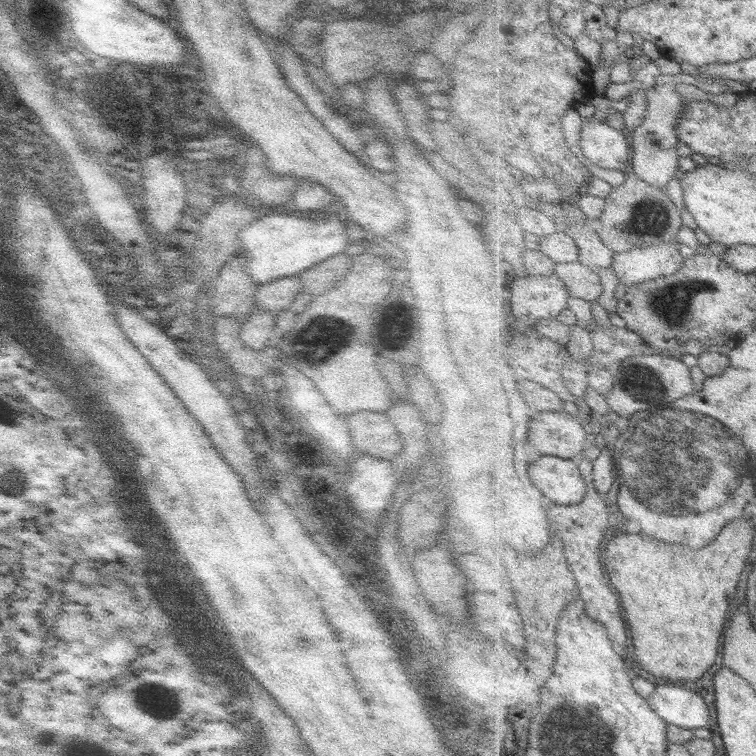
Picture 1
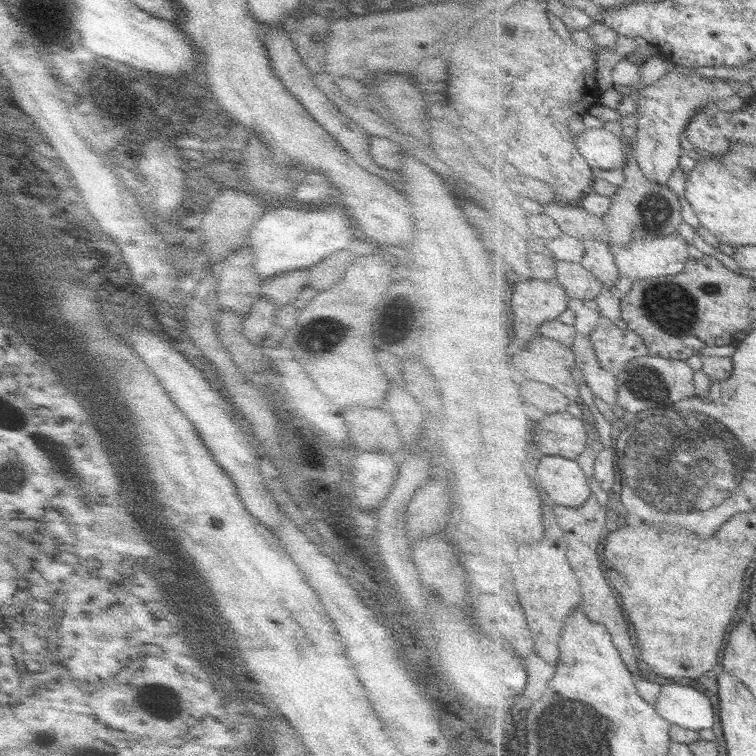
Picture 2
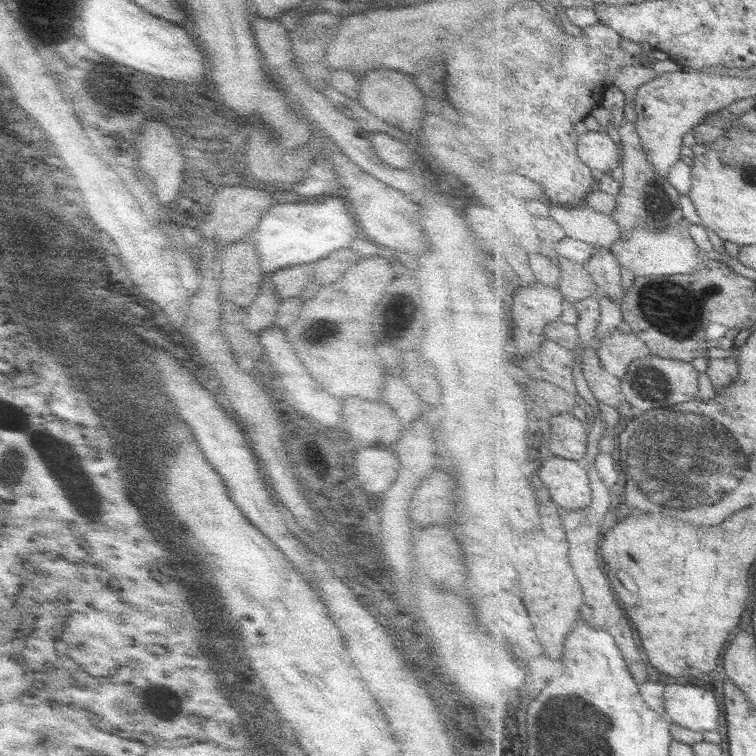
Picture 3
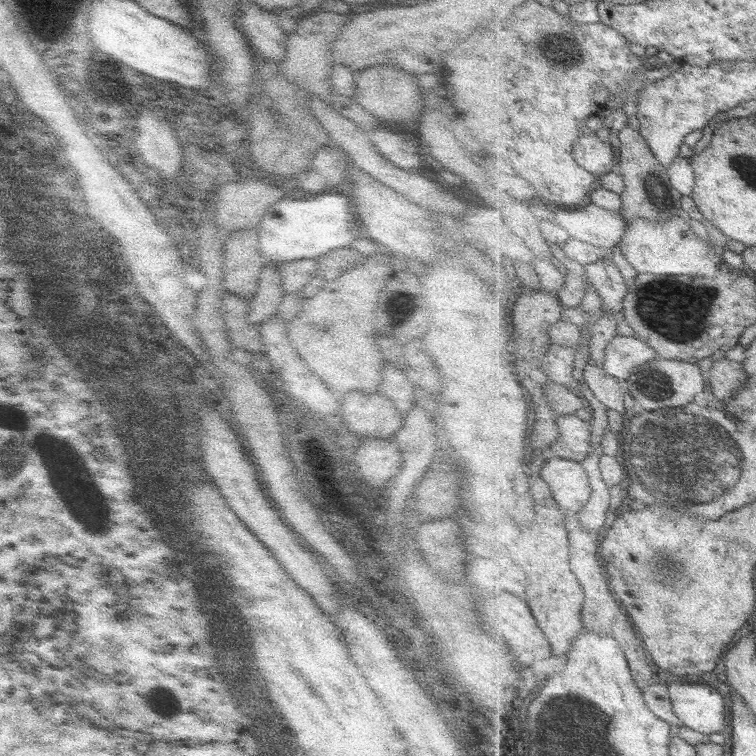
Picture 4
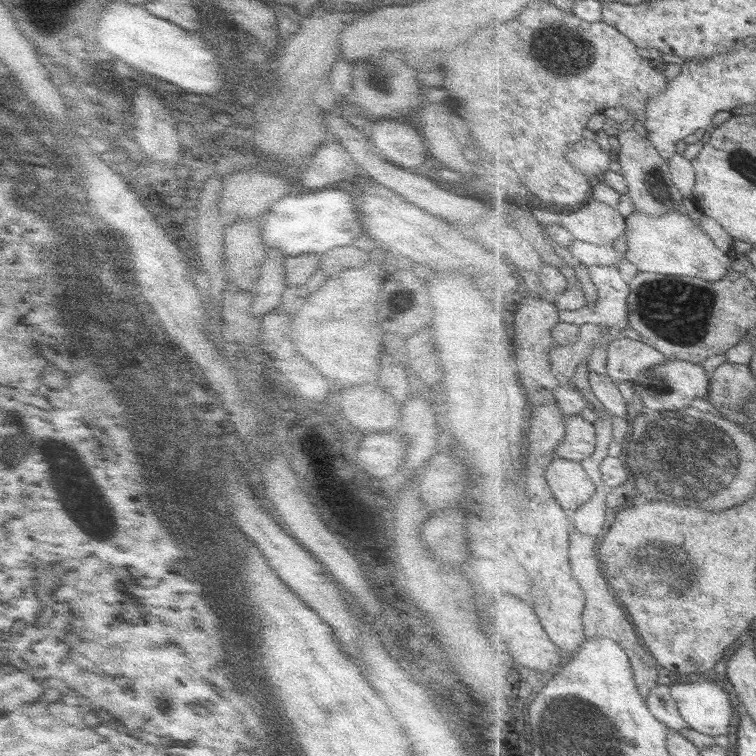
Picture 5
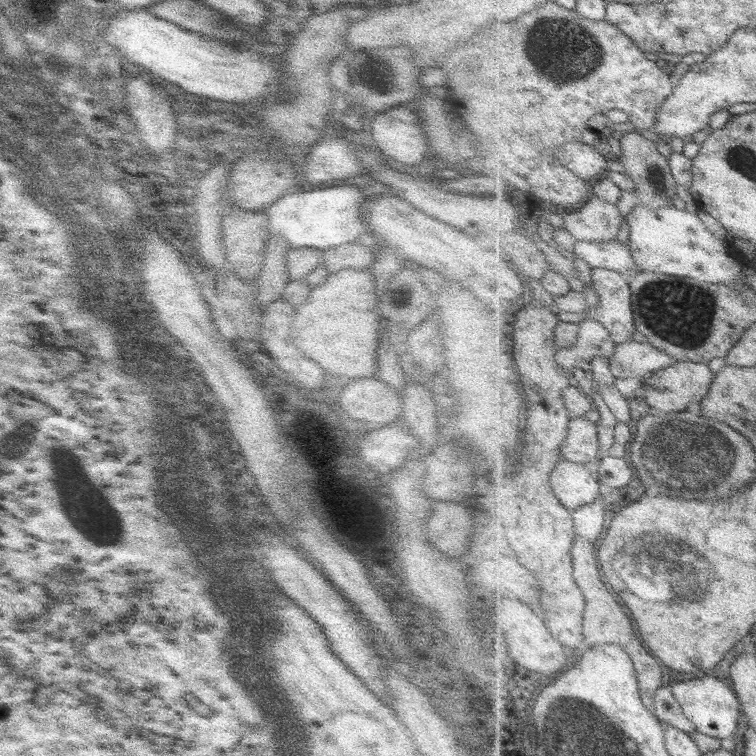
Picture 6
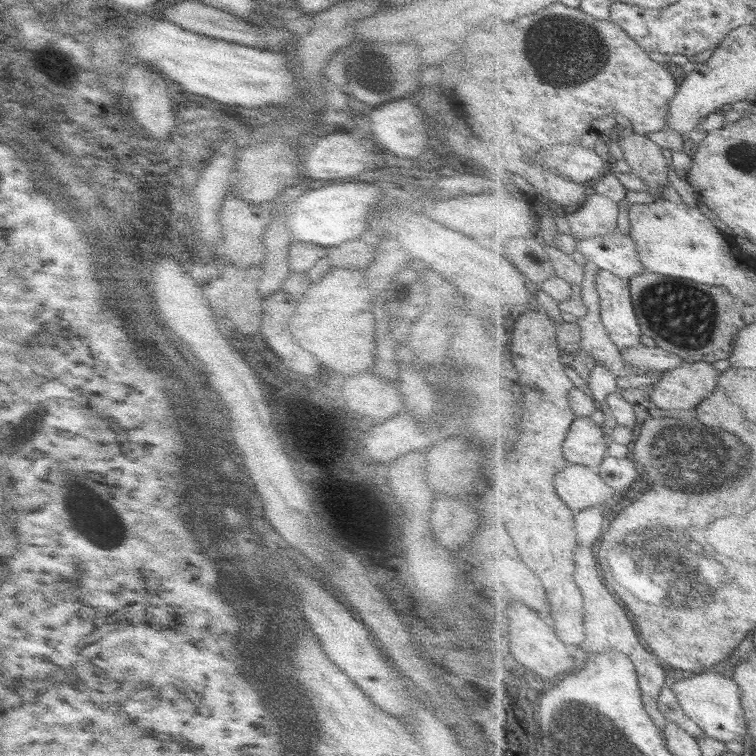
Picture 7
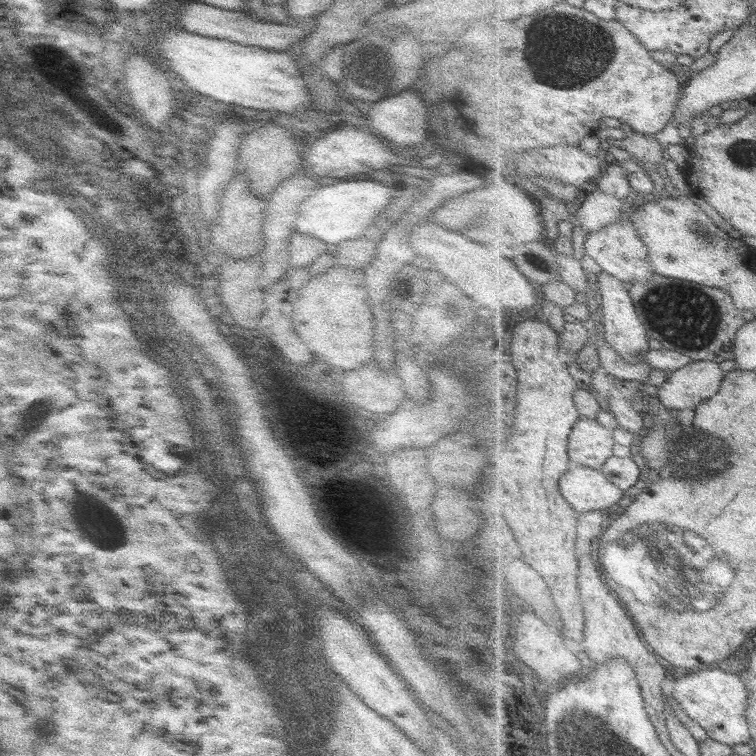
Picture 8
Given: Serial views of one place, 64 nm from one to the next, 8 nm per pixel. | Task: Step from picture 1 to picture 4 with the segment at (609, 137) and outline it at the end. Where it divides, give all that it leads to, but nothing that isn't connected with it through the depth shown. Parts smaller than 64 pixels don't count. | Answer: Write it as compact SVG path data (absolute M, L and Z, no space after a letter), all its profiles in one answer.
M583 133L574 144L573 154L582 168L598 177L611 173L611 168L615 166L613 146L597 138L595 133Z

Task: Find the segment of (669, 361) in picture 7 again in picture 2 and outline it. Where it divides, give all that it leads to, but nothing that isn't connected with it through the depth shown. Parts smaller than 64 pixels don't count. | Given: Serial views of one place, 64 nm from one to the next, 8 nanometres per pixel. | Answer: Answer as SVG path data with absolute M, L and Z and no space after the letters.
M599 315L598 325L590 333L590 339L601 368L617 377L627 368L629 361L649 355L649 349L639 333L619 328L611 319Z

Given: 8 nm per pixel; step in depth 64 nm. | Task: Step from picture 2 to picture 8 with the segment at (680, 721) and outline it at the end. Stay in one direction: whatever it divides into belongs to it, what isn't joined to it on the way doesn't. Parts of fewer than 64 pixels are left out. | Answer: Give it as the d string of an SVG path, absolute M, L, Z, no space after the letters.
M701 668L697 672L683 673L674 684L672 697L697 724L708 732L711 739L729 746L751 744L747 709L750 708L751 692L738 673L729 673L719 668Z

